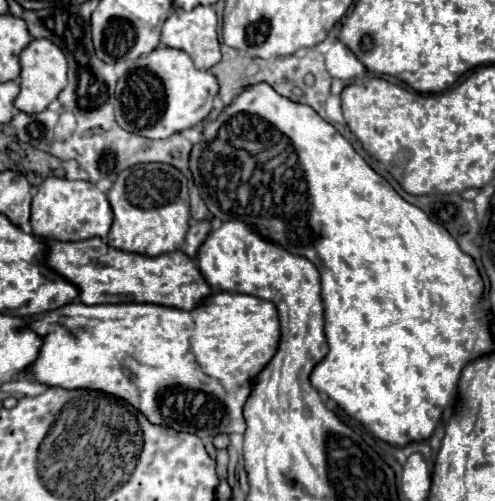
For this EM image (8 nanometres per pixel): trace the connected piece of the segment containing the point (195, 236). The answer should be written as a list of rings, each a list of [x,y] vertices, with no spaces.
[[[210,219],[192,223],[192,225],[190,225],[190,231],[188,231],[188,235],[186,235],[186,247],[184,247],[184,253],[188,253],[190,257],[196,257],[196,251],[198,251],[198,247],[200,247],[200,243],[206,239],[206,235],[208,235],[210,229],[212,229]]]

